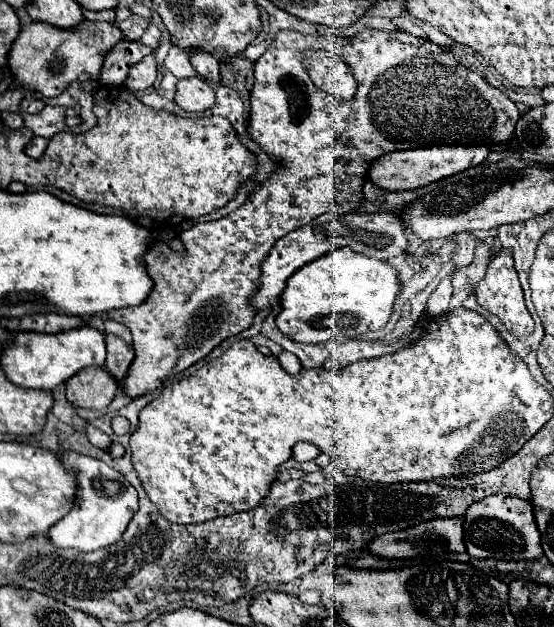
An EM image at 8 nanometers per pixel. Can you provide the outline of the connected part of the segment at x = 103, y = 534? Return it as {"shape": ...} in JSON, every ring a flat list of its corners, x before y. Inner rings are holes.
{"shape":[[63,451,59,459,69,473,75,473,77,497,75,497,73,509,63,519,59,519,55,527,49,529,47,537,57,547,79,549,85,553,113,545,125,533,127,523,137,511,137,491,119,471,111,469,99,459,93,459,75,451]]}

